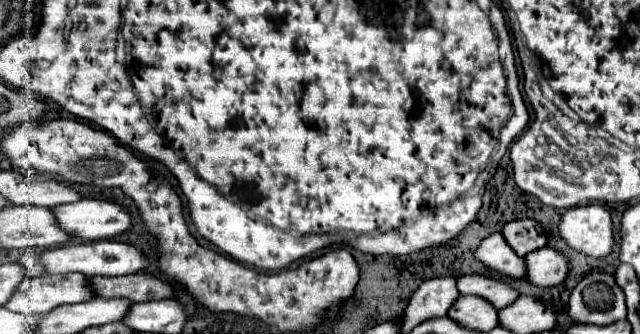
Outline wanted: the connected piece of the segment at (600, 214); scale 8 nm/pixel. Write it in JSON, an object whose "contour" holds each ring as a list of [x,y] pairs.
{"contour":[[[587,204],[567,210],[561,218],[559,232],[571,248],[593,258],[611,254],[615,244],[611,214],[601,204]]]}

